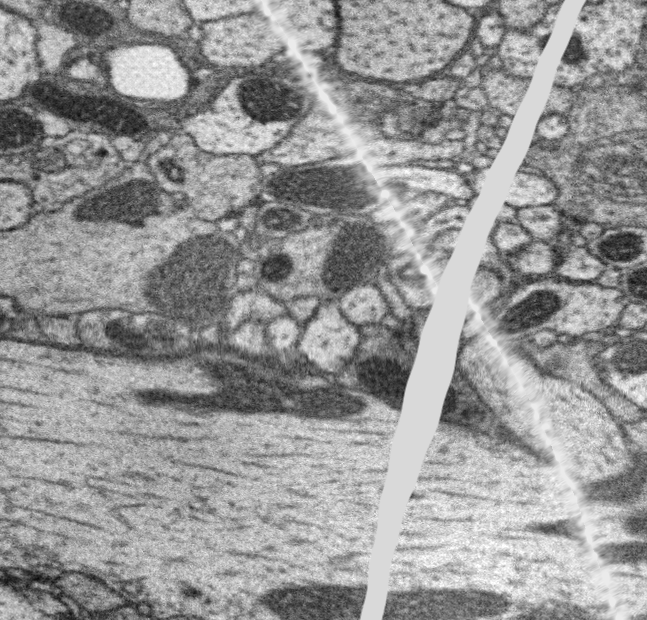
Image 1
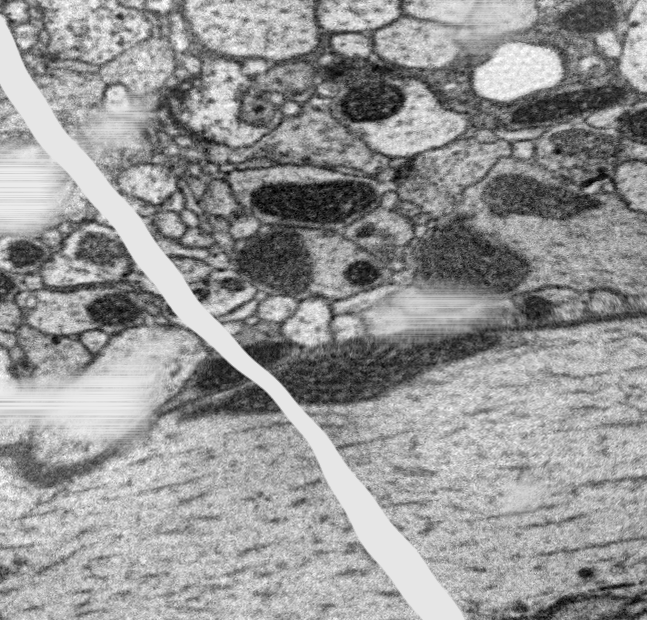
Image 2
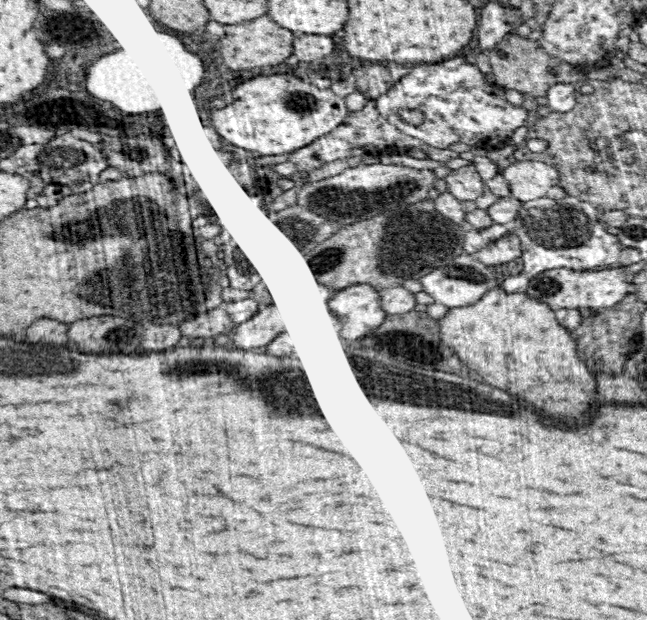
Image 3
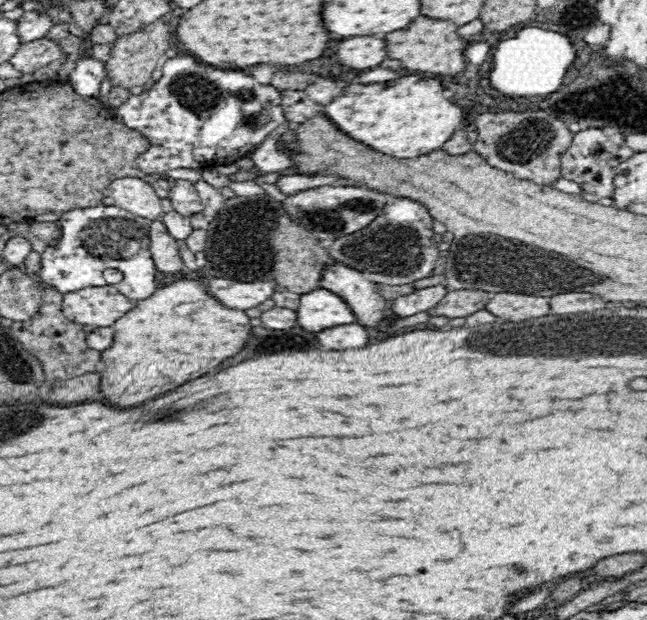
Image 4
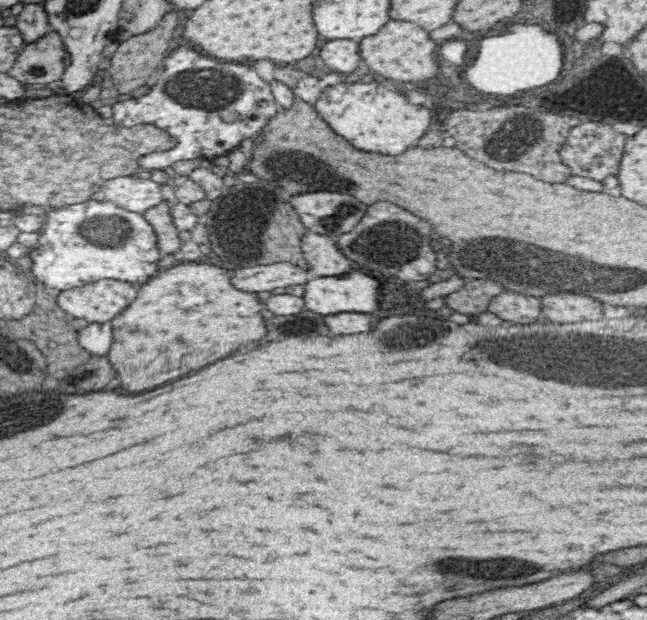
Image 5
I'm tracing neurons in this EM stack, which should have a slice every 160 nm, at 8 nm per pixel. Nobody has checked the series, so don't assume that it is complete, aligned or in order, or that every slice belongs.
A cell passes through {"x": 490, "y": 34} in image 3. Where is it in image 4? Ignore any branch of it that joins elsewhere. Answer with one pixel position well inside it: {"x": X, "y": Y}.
{"x": 139, "y": 7}

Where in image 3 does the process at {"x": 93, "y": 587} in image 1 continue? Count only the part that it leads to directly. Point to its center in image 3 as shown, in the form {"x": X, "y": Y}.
{"x": 46, "y": 613}

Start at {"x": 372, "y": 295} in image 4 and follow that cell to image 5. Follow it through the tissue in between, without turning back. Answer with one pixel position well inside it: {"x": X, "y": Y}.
{"x": 322, "y": 255}

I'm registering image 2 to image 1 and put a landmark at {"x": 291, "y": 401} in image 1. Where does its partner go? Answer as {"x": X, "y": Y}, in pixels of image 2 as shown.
{"x": 339, "y": 387}

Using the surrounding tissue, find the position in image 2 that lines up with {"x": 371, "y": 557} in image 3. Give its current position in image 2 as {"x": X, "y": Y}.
{"x": 242, "y": 564}

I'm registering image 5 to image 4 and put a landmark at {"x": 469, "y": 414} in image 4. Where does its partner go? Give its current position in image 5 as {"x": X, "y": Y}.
{"x": 468, "y": 416}

